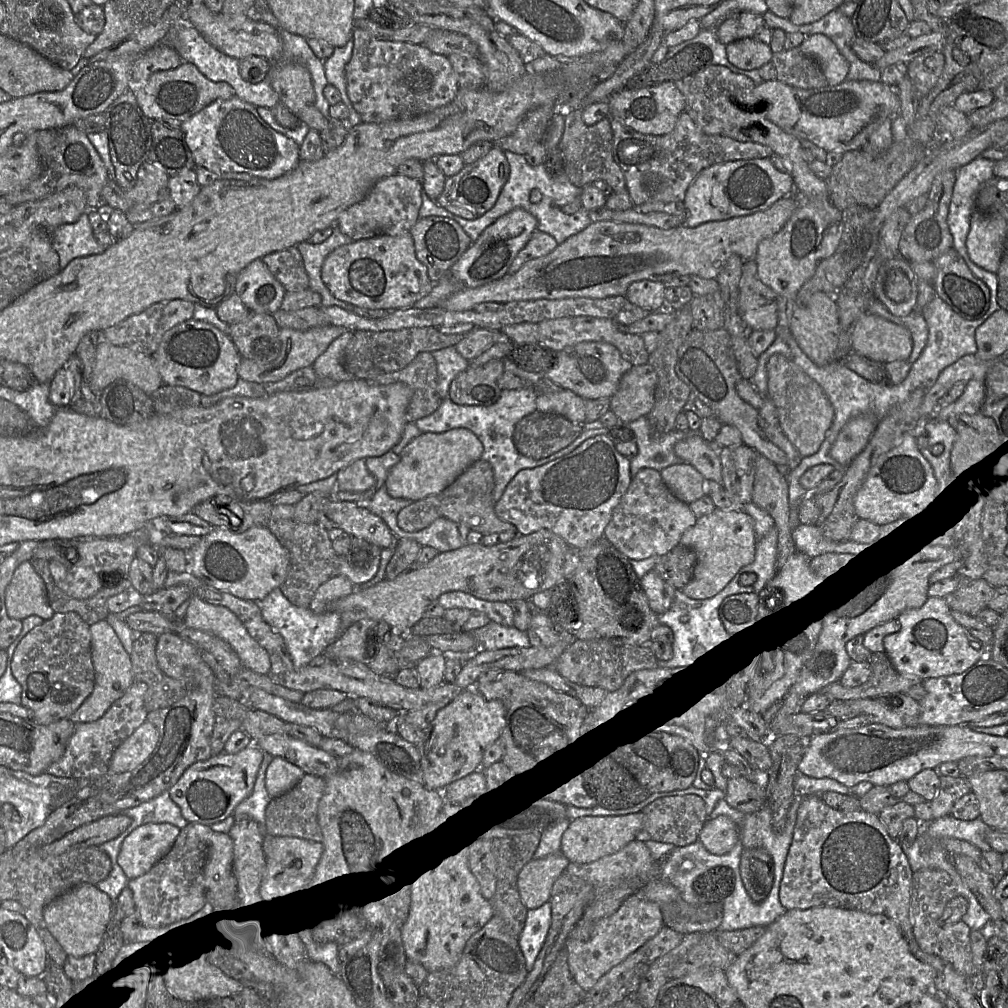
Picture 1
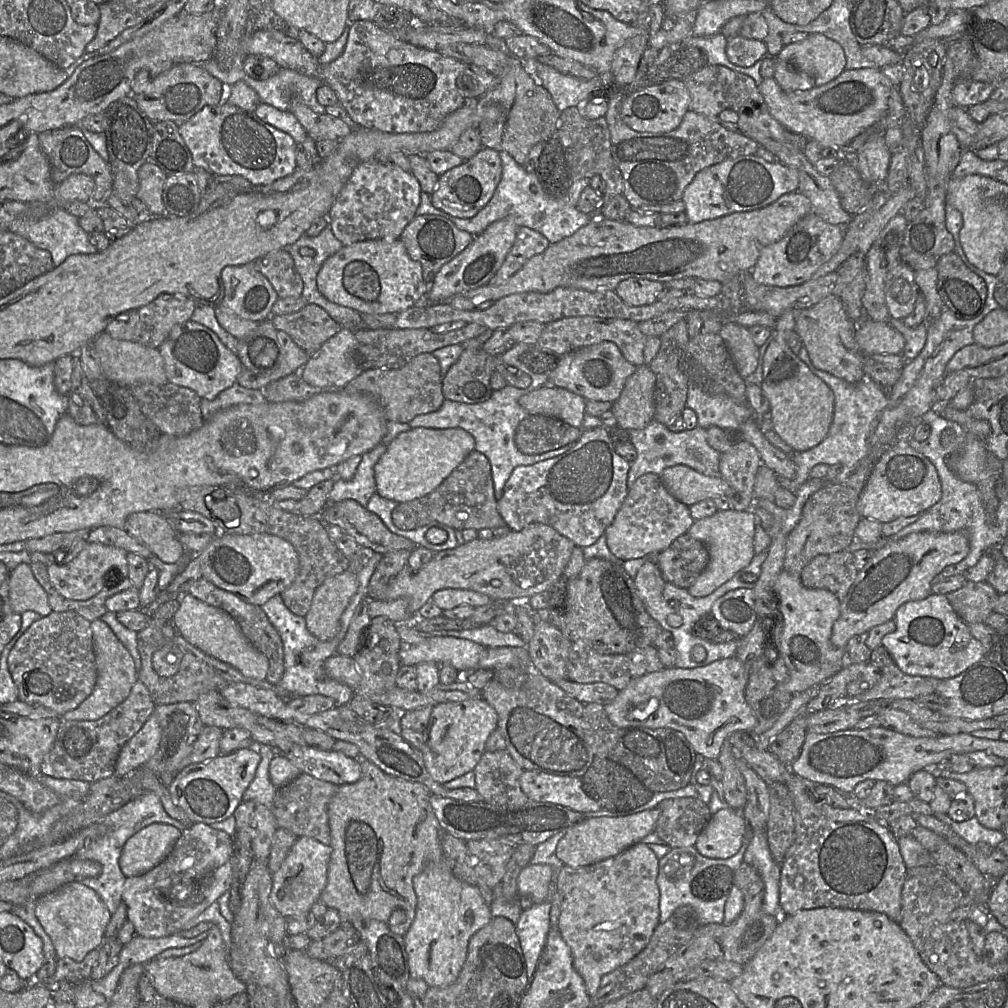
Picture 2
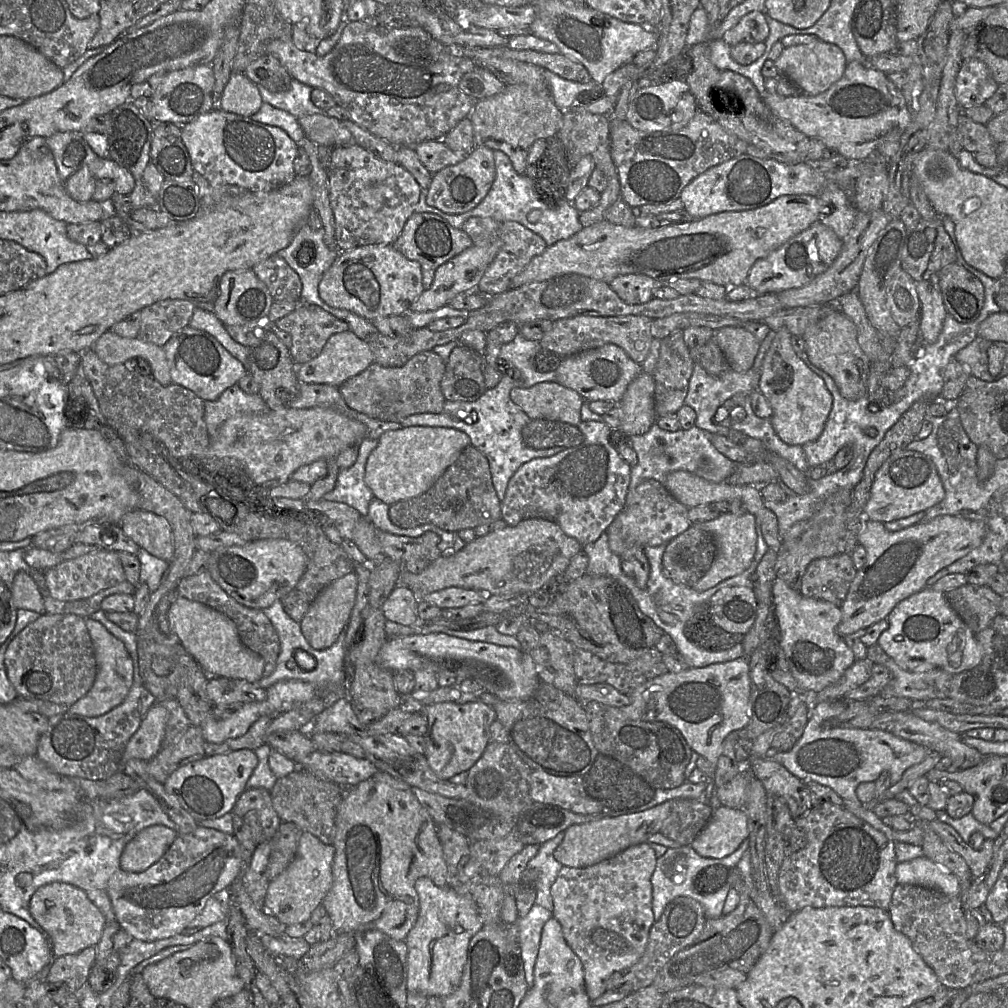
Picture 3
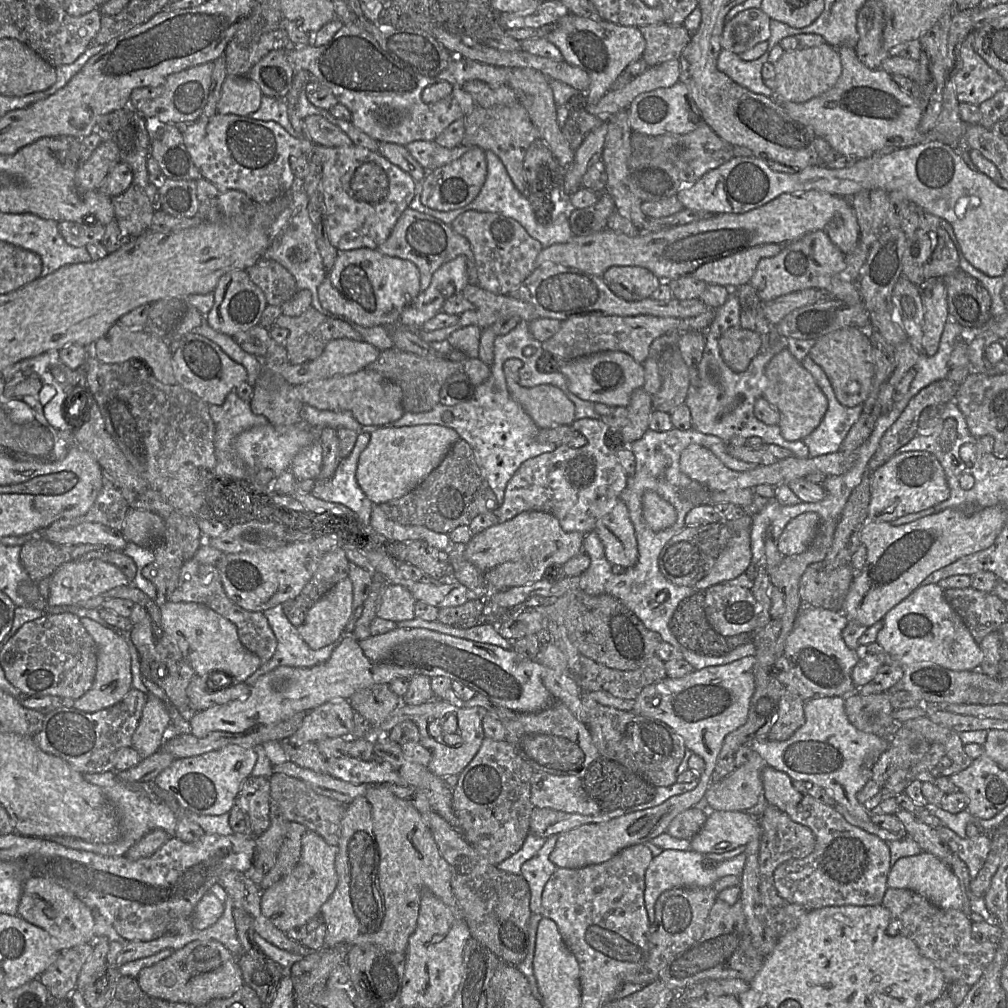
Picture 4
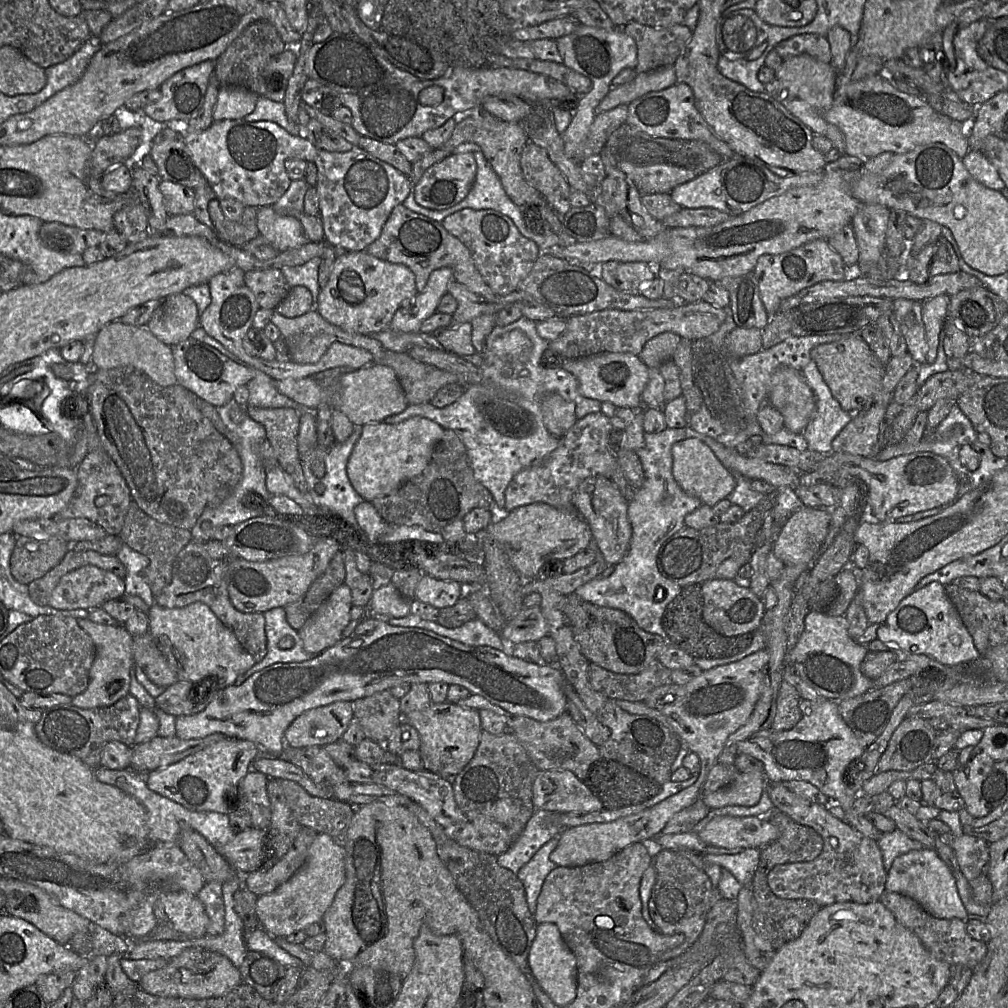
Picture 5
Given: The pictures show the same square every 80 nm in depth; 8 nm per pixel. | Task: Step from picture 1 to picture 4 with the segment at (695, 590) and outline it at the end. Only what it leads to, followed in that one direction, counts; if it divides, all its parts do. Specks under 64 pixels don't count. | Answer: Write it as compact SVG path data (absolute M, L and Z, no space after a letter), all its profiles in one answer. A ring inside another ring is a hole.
M751 527L748 529L743 529L737 532L731 540L728 542L726 548L719 556L716 564L710 571L710 573L704 577L702 580L696 583L695 588L704 592L709 587L723 583L728 580L732 580L739 575L745 573L749 565L751 564Z

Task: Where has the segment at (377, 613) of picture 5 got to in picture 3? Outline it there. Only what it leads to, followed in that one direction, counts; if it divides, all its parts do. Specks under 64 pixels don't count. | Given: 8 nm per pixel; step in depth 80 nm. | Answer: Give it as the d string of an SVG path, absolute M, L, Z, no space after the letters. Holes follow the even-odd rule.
M396 586L381 606L387 620L405 626L416 624L419 599L406 586Z

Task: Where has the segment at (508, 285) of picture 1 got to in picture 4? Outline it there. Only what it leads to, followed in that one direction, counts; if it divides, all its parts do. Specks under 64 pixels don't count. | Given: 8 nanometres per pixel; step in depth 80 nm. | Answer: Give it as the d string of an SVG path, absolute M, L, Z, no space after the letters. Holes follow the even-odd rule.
M810 190L783 193L767 204L742 214L717 214L708 219L656 232L640 232L635 237L606 228L543 248L537 256L535 267L555 263L602 277L612 266L639 266L667 283L687 276L733 290L750 282L762 258L776 256L810 232L825 230L836 212L847 205L844 197Z

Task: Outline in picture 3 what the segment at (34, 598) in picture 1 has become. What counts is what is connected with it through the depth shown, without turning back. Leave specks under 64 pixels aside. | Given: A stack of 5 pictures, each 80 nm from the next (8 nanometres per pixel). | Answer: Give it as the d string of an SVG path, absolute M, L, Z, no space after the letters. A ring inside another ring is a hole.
M18 571L14 576L11 595L17 609L25 609L44 614L44 599L38 585L25 571Z

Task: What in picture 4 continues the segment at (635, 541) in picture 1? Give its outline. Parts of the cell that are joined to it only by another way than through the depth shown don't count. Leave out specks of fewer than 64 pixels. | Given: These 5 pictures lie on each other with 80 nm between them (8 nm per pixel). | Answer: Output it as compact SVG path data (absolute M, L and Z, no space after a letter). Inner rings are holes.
M651 490L643 494L642 514L647 525L655 532L670 528L677 520L675 508Z

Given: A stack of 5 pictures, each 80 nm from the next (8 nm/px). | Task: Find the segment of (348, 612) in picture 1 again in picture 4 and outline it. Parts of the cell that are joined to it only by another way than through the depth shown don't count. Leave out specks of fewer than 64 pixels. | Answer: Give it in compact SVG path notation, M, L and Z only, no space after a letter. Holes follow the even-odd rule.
M525 511L505 522L493 525L474 535L465 546L464 556L484 576L491 592L523 586L543 579L545 570L552 565L563 565L583 548L585 534L566 532L559 520L550 513Z

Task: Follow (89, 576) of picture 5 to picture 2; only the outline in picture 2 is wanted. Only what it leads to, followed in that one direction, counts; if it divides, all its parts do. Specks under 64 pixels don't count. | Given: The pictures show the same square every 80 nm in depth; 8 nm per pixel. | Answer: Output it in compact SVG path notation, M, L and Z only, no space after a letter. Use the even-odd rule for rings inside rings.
M91 542L70 562L47 566L49 580L55 590L71 600L88 600L102 590L112 589L128 578L127 553L124 549Z

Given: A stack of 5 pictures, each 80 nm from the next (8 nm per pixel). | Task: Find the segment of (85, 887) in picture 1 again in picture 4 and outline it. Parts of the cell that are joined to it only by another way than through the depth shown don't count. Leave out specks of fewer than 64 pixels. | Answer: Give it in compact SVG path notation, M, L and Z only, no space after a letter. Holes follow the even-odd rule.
M31 877L23 882L23 893L18 907L18 915L48 932L59 951L68 950L80 944L93 944L96 939L93 911L71 891L44 878Z

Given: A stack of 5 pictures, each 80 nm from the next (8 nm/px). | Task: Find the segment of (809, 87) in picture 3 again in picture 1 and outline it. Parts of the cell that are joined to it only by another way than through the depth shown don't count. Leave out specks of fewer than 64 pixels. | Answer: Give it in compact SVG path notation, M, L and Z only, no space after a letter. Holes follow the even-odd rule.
M824 34L807 36L799 50L817 61L829 86L836 86L846 80L849 63L834 42Z

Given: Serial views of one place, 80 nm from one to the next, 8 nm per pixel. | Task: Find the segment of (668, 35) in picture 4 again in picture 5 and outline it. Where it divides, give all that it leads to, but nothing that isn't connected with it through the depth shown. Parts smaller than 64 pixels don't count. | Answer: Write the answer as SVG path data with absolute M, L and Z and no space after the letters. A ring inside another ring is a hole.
M630 22L621 29L636 42L638 63L635 70L638 74L674 65L693 33L684 23L654 28Z

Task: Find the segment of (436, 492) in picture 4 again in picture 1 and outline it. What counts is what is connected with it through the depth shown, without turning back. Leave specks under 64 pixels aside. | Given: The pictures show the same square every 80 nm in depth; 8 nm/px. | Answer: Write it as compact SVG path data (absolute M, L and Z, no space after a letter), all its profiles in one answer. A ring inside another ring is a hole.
M481 458L440 493L429 495L404 507L397 515L398 526L404 531L415 532L429 526L436 519L444 517L483 535L504 531L517 532L513 524L497 516L493 501L494 487L493 468L489 462Z

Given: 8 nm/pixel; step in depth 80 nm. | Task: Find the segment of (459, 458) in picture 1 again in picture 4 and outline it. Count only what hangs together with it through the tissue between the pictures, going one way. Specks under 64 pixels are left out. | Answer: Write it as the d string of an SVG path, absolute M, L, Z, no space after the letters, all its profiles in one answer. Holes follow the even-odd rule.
M436 424L378 427L370 433L369 444L359 456L357 483L373 504L401 498L439 466L459 439L454 429Z

